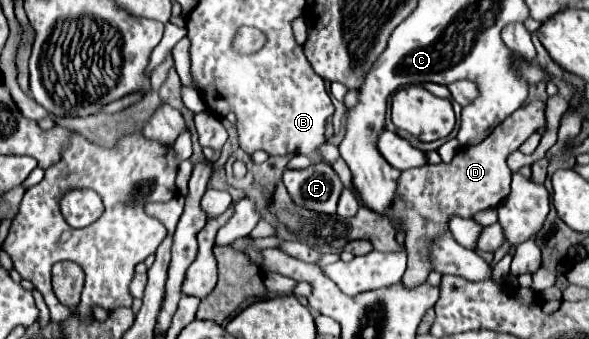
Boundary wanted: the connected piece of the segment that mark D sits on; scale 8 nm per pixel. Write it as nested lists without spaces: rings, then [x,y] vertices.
[[[530,102],[510,114],[482,144],[460,150],[450,164],[426,164],[424,168],[404,170],[396,184],[396,196],[386,212],[388,220],[404,234],[404,248],[408,252],[408,268],[402,282],[406,286],[420,286],[426,282],[432,262],[430,246],[436,238],[448,232],[452,216],[472,218],[476,212],[498,206],[510,192],[512,172],[508,172],[506,158],[518,150],[534,132],[546,128],[546,102]]]

